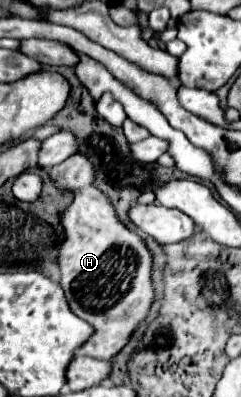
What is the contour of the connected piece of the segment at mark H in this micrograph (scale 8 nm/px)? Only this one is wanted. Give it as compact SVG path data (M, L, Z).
M75 154L53 166L49 176L59 188L75 190L73 204L61 214L65 240L59 246L59 268L61 288L65 290L71 310L95 328L95 334L79 348L79 354L111 360L131 340L155 300L151 286L153 254L145 240L127 230L119 220L113 202L91 184L95 172L85 154Z

